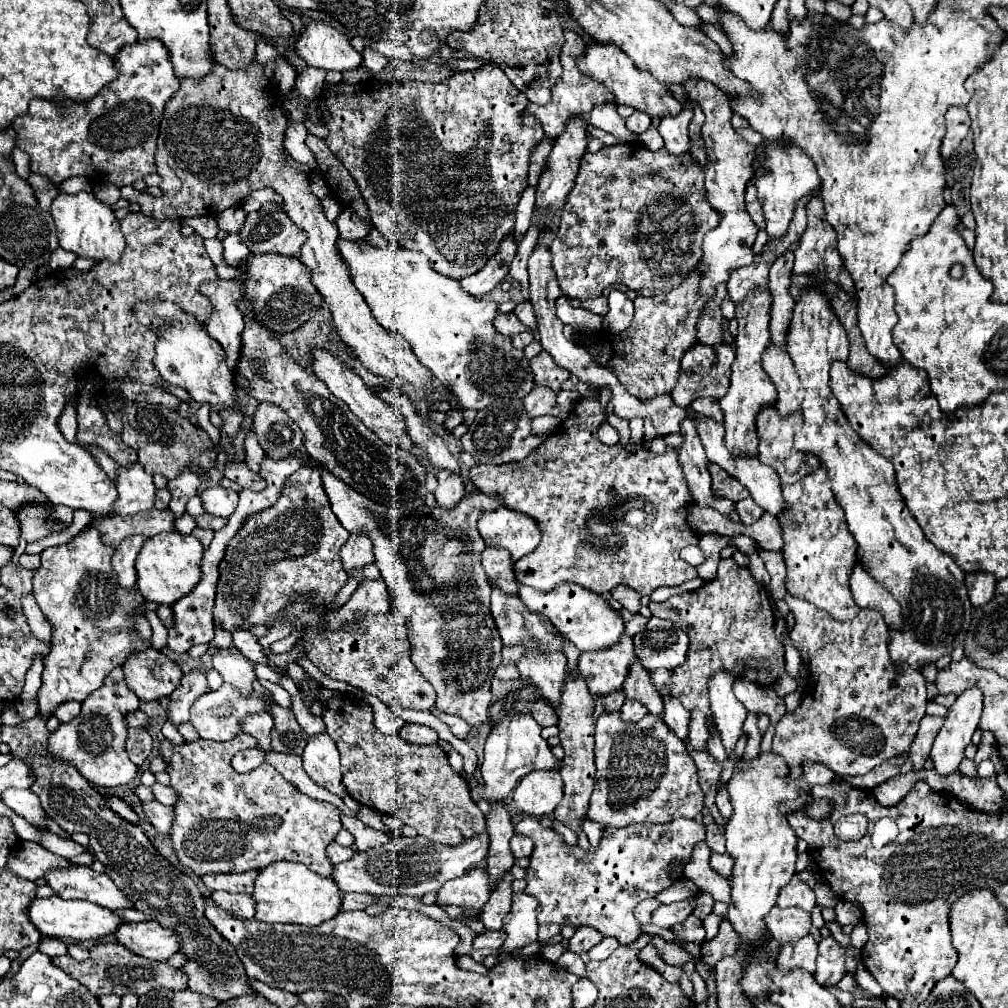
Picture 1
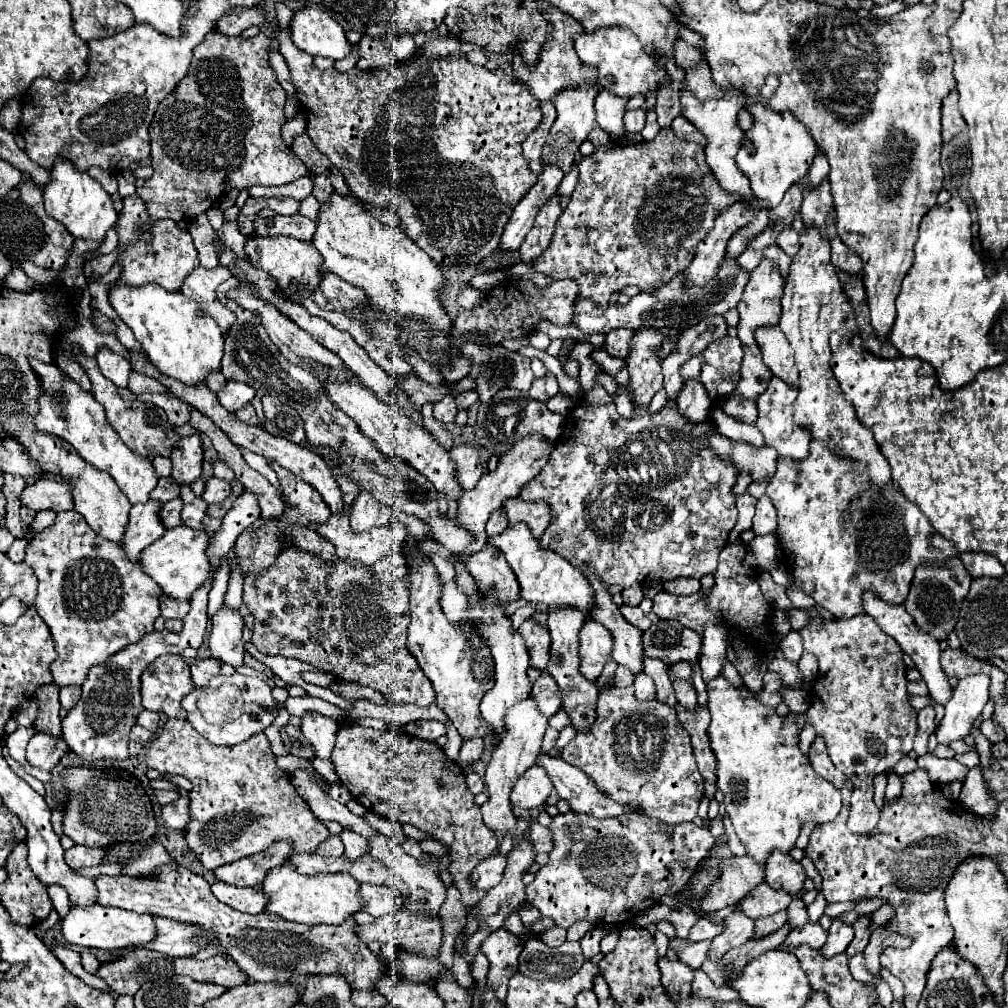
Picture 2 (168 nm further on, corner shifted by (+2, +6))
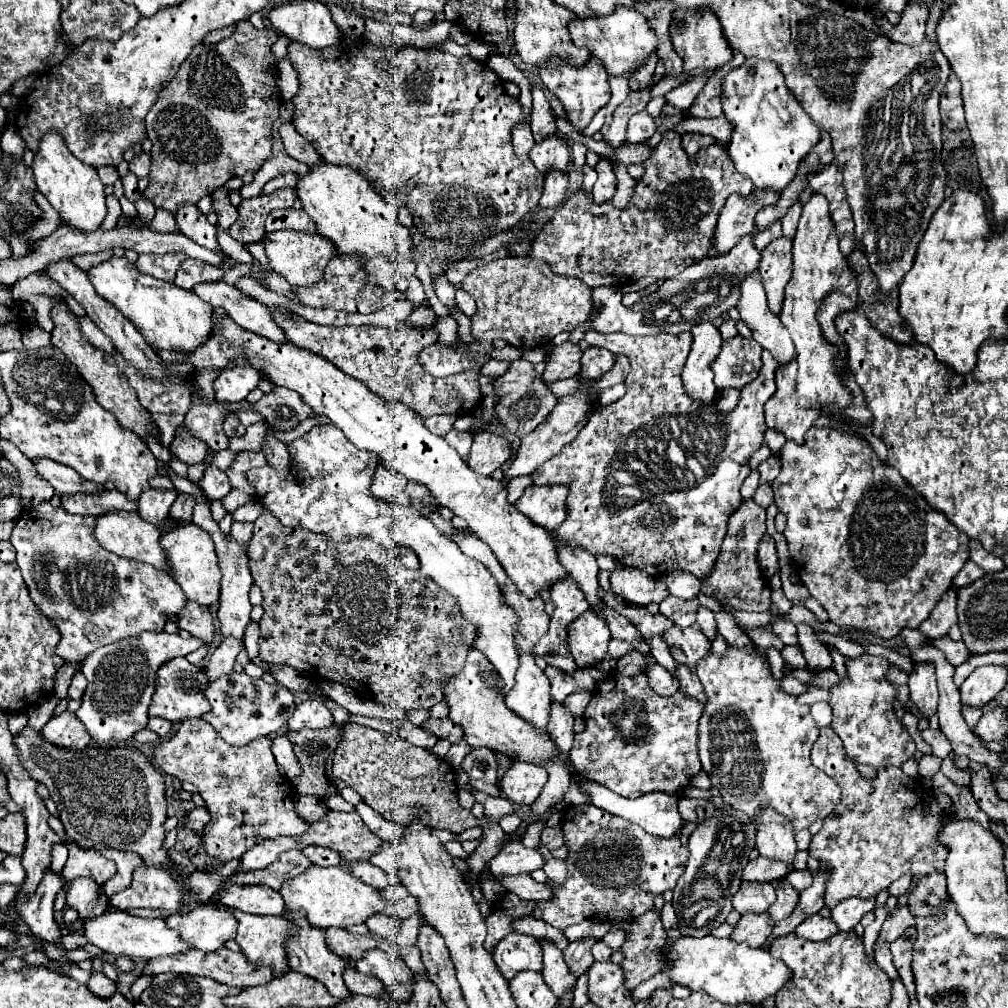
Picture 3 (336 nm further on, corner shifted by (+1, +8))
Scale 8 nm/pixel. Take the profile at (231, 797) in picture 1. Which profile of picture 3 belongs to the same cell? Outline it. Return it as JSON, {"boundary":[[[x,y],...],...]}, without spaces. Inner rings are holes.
{"boundary":[[[185,719],[177,733],[153,749],[153,763],[163,773],[193,783],[203,797],[211,821],[203,829],[201,841],[205,853],[219,863],[241,859],[241,855],[259,841],[279,835],[295,837],[309,829],[309,823],[295,811],[295,789],[291,781],[279,773],[271,745],[271,737],[257,737],[253,743],[233,747],[203,719]]]}

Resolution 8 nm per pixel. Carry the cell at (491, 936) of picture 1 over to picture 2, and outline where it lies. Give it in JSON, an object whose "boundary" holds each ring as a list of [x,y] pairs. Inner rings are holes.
{"boundary":[[[496,929],[480,945],[480,953],[484,953],[490,961],[488,985],[496,989],[496,995],[500,999],[506,999],[508,979],[518,971],[518,955],[522,953],[522,949],[524,941],[520,941],[506,929]]]}

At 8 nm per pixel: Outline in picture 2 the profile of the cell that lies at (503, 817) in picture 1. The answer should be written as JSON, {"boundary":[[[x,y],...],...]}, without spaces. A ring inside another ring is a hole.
{"boundary":[[[532,697],[512,705],[512,709],[508,709],[506,735],[500,739],[498,747],[494,749],[492,759],[488,763],[488,769],[486,769],[486,777],[484,777],[486,787],[490,791],[490,799],[480,807],[486,827],[496,831],[498,835],[508,833],[516,827],[516,817],[514,817],[512,805],[510,805],[510,789],[514,787],[518,777],[536,763],[546,729],[548,729],[548,719],[540,713],[540,709]]]}

